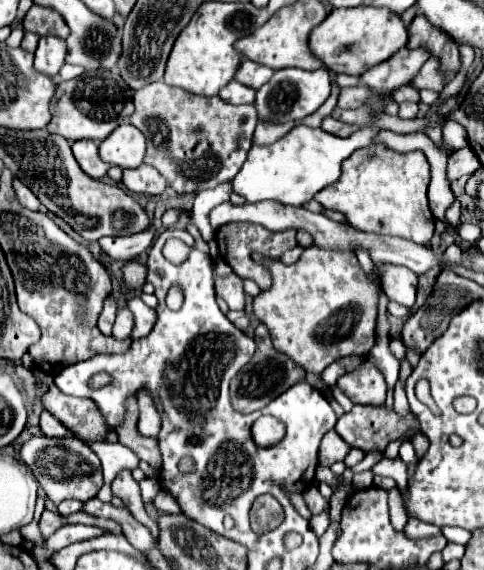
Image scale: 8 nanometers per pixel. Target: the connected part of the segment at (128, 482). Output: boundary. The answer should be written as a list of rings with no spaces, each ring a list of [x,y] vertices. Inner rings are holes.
[[[122,470],[122,472],[114,478],[114,482],[112,482],[112,494],[118,496],[118,498],[130,508],[132,516],[134,516],[138,522],[142,522],[144,526],[154,524],[154,520],[152,520],[152,518],[146,514],[146,510],[144,510],[144,502],[142,502],[142,498],[140,498],[138,482],[132,478],[130,470]]]

